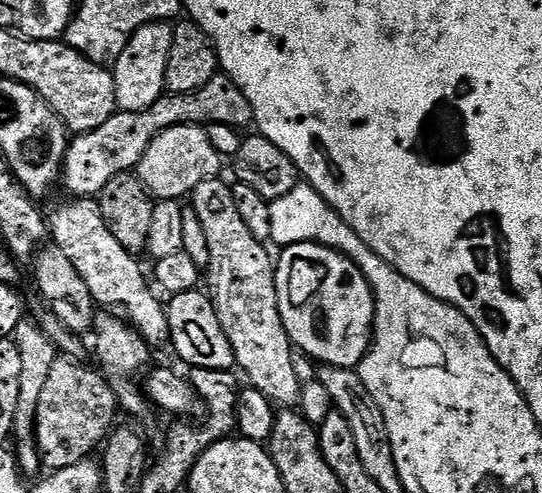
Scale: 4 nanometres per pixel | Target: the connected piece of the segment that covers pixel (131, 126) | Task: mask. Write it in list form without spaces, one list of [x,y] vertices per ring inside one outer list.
[[[217,75],[210,83],[206,83],[206,87],[198,91],[164,95],[149,109],[140,113],[118,111],[109,121],[102,123],[102,127],[73,136],[68,146],[68,154],[64,157],[62,185],[72,192],[73,198],[95,198],[106,187],[106,183],[110,183],[110,179],[135,170],[146,155],[153,139],[164,129],[175,125],[207,127],[226,123],[244,131],[247,130],[247,125],[253,124],[253,121],[250,99],[242,95],[242,91],[229,77]]]

